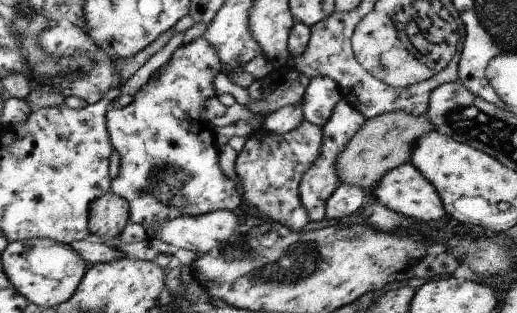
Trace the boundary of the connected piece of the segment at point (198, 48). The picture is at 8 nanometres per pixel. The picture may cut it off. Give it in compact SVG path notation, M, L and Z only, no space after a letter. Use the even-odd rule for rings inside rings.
M203 36L189 43L180 45L172 54L170 60L157 70L157 74L152 75L149 80L141 86L141 88L133 96L132 102L123 108L116 108L106 113L106 126L108 134L110 135L113 148L120 154L120 168L118 176L111 180L110 192L122 197L129 204L129 220L133 223L142 225L147 232L148 237L154 237L155 230L160 223L175 219L176 217L190 216L195 217L212 211L219 211L226 209L227 211L240 212L244 205L244 200L237 189L237 181L231 179L220 168L219 165L219 149L217 146L217 138L214 127L208 122L205 122L200 117L205 112L205 103L209 98L216 97L218 94L214 88L215 76L222 70L218 51L207 38Z

